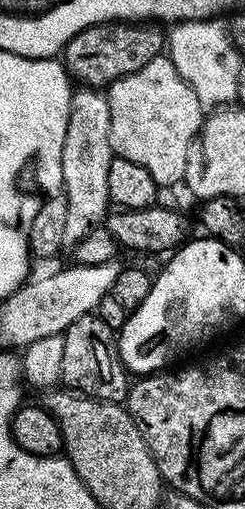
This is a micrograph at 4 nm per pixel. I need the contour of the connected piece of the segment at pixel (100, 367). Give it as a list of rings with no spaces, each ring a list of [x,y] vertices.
[[[95,313],[79,317],[79,321],[72,323],[63,335],[61,383],[82,396],[108,403],[121,403],[129,393],[131,379],[121,363],[117,335],[111,325]]]

